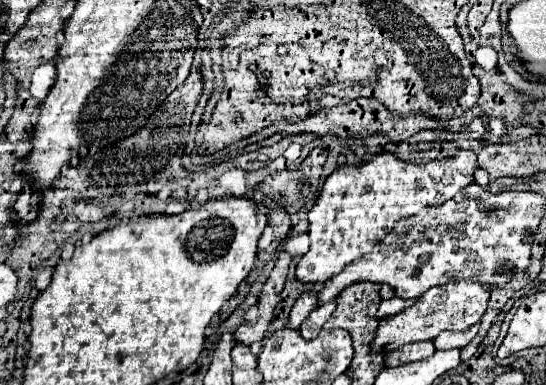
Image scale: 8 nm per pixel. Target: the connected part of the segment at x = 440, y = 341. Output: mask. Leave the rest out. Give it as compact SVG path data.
M473 324L469 326L465 332L455 332L455 330L447 330L447 332L441 332L437 338L435 338L435 348L437 350L453 350L453 348L465 348L475 336L477 336L477 330L479 330L479 324Z

